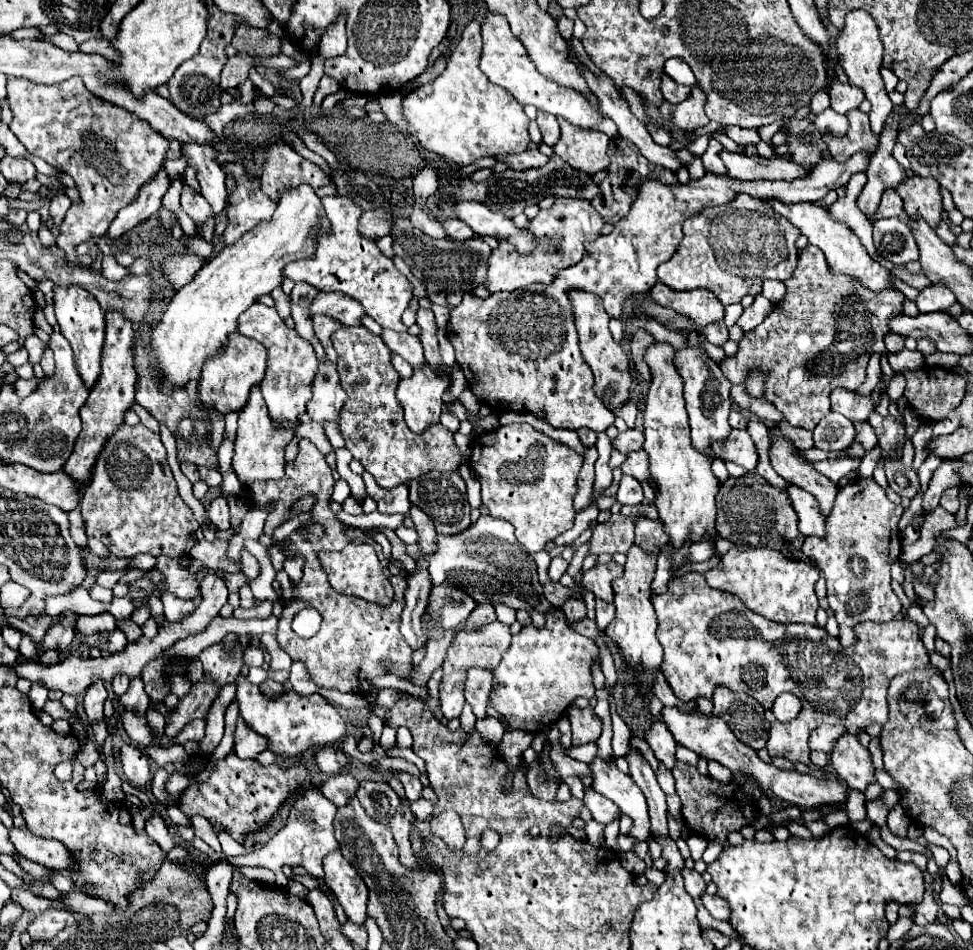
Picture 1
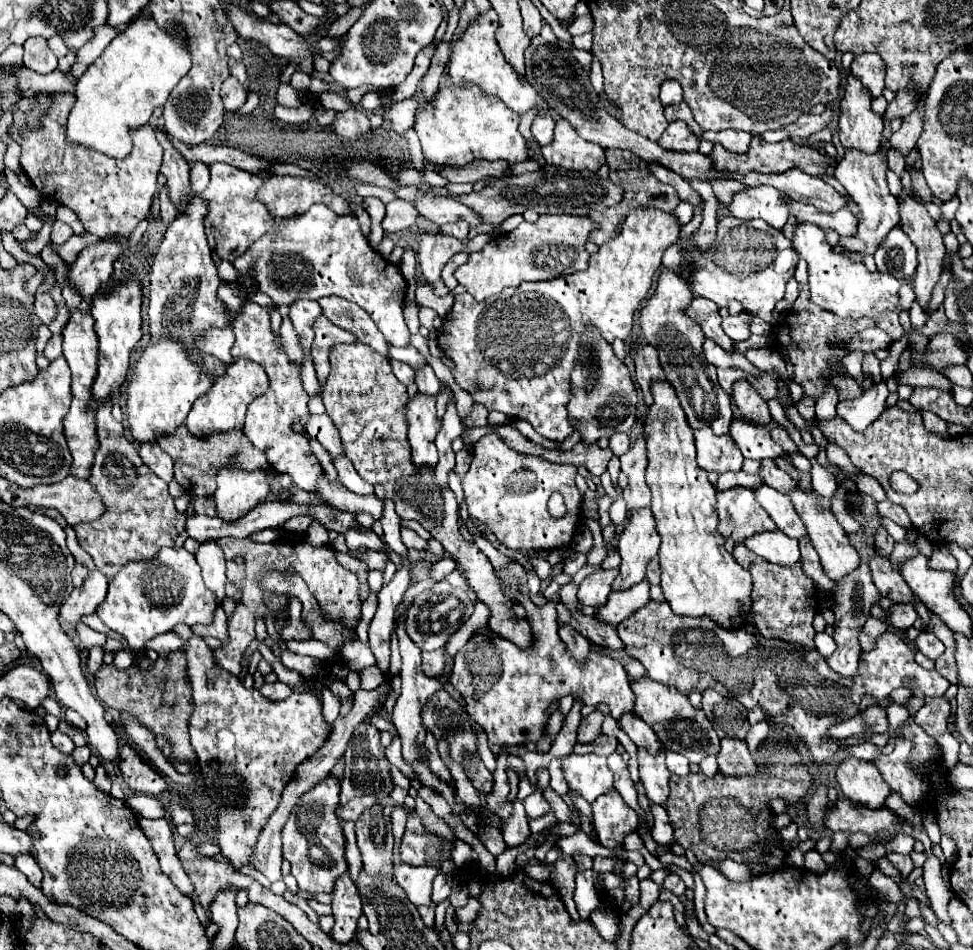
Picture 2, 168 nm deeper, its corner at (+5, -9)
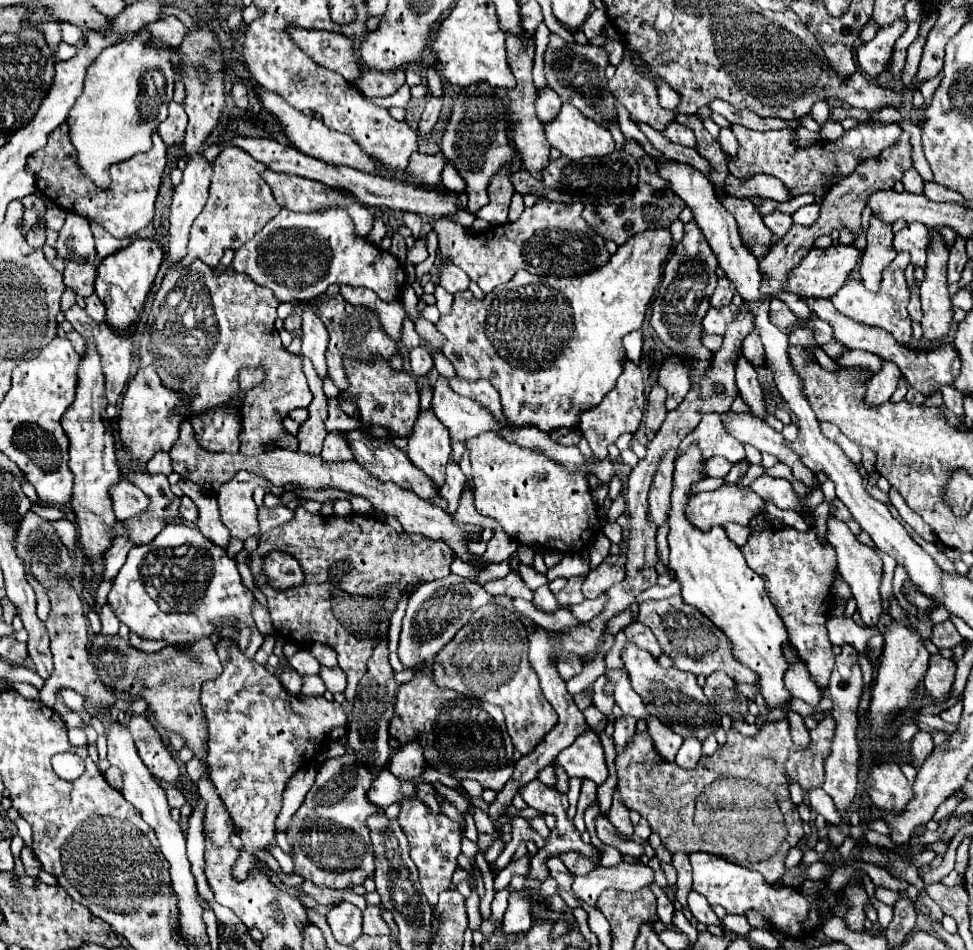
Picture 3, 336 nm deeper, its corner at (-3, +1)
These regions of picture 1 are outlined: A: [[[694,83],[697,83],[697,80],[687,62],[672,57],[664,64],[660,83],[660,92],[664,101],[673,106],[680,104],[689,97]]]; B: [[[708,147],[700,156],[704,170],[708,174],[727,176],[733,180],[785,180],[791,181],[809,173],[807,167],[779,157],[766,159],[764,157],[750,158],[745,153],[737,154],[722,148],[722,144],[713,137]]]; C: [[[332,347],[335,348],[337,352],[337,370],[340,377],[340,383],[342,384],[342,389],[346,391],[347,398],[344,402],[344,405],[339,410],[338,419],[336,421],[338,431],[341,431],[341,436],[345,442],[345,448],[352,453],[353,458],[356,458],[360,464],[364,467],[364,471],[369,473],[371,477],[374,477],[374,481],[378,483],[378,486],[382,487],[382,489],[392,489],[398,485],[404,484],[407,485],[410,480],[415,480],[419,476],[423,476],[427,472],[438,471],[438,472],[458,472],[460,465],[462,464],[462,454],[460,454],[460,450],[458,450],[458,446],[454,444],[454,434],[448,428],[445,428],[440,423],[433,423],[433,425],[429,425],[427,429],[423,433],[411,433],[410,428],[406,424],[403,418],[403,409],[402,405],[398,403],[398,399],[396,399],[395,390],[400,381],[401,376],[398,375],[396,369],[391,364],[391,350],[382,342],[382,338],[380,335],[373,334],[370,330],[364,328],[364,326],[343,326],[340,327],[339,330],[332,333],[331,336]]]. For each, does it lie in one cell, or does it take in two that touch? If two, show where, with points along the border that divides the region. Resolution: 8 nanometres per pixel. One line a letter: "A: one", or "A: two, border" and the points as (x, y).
A: two, border (663, 73), (667, 73), (679, 83), (687, 84), (690, 87)
B: two, border (723, 149), (718, 155), (725, 166), (727, 175)
C: one

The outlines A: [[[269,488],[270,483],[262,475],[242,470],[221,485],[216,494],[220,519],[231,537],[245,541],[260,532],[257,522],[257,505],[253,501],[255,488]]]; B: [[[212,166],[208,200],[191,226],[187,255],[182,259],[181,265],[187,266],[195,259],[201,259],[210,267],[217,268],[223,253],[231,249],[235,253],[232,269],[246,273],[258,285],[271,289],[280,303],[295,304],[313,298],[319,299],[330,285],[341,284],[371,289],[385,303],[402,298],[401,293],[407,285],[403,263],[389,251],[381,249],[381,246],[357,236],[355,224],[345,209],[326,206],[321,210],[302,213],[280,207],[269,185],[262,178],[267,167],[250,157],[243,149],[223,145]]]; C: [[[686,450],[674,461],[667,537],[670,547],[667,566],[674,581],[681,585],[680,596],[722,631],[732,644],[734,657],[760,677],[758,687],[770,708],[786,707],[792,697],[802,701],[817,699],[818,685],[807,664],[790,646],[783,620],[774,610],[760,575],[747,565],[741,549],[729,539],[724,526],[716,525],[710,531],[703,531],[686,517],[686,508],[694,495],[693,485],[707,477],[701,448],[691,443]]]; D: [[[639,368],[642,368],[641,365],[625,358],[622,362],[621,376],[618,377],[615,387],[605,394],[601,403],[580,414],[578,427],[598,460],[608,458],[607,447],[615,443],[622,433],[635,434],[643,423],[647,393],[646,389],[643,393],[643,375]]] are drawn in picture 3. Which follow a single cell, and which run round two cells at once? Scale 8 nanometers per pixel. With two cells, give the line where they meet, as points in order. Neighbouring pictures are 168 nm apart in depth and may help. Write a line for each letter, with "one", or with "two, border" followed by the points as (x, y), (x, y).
A: one
B: two, border (281, 207), (257, 232), (234, 251)
C: two, border (789, 644), (786, 643), (781, 648), (787, 662), (783, 684), (792, 696)
D: one

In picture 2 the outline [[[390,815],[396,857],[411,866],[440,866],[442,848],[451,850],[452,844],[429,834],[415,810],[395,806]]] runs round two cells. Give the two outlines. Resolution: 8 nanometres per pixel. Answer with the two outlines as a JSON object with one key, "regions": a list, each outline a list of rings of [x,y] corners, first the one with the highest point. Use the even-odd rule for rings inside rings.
{"regions":[[[[395,806],[393,813],[390,815],[390,826],[392,826],[394,836],[394,850],[395,855],[398,855],[402,837],[406,828],[408,810],[404,806]]],[[[408,810],[406,828],[396,857],[411,866],[440,866],[442,848],[451,850],[452,844],[429,834],[415,810]]]]}

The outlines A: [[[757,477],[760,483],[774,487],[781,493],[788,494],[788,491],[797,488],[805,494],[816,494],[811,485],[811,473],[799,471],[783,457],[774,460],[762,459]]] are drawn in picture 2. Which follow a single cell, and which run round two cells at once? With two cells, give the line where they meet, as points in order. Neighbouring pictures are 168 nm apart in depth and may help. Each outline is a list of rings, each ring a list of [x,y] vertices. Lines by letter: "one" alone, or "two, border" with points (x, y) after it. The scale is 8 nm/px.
A: two, border (774, 460), (773, 462), (792, 480), (795, 487)

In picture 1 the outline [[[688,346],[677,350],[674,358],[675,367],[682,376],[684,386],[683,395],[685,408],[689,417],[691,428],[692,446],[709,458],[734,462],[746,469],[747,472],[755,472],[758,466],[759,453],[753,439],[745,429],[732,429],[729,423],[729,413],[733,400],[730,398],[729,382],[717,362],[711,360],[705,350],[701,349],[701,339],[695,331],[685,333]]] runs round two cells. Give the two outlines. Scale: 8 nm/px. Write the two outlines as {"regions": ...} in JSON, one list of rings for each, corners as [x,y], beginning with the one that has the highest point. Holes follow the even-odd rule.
{"regions":[[[[695,331],[685,333],[685,338],[687,338],[688,346],[677,350],[674,364],[678,367],[678,373],[684,382],[683,395],[691,428],[691,443],[700,454],[716,460],[719,456],[712,451],[711,445],[721,443],[732,431],[729,423],[729,413],[733,404],[730,398],[731,382],[726,379],[725,375],[722,375],[717,362],[711,360],[705,350],[701,349],[701,339]]],[[[732,429],[721,443],[713,443],[711,449],[723,461],[734,462],[746,469],[755,472],[758,466],[759,453],[753,439],[745,429]]]]}

